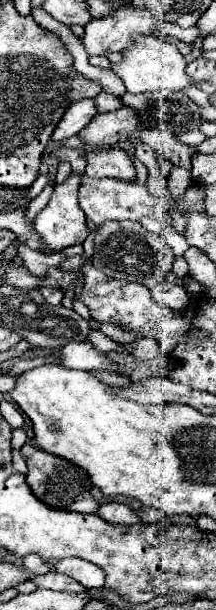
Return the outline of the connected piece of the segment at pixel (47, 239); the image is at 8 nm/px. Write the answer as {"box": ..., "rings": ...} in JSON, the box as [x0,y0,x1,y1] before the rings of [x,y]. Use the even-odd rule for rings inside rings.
{"box":[33,175,87,253],"rings":[[[71,175],[63,185],[55,185],[51,201],[35,217],[33,227],[41,237],[43,249],[57,253],[87,237],[85,215],[77,201],[79,179]]]}

